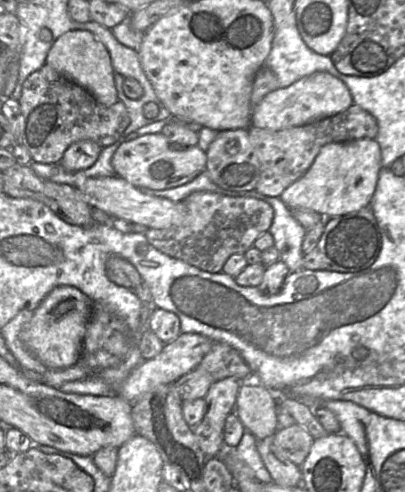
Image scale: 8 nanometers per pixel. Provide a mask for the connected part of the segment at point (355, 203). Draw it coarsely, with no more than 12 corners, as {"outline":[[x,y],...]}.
{"outline":[[375,139],[329,143],[281,193],[325,218],[370,205]]}

